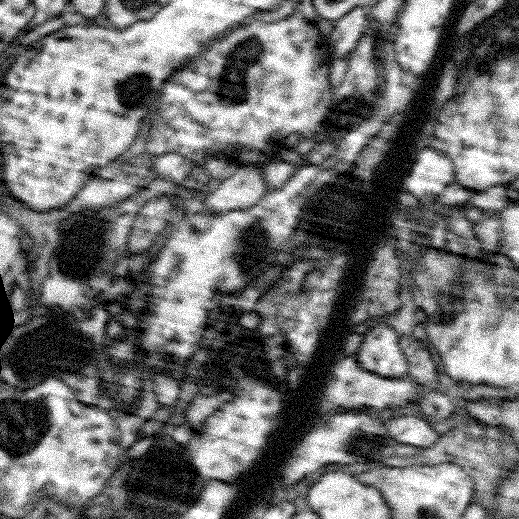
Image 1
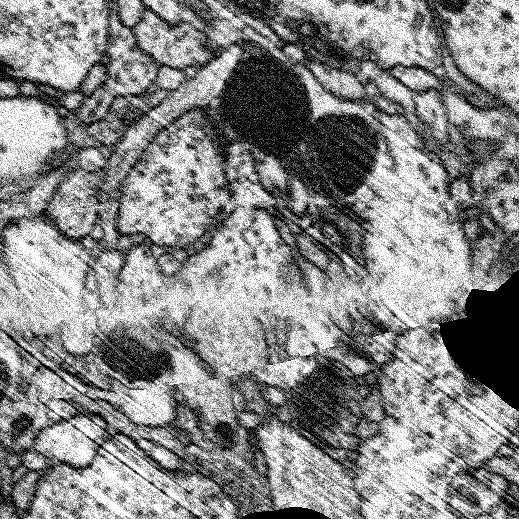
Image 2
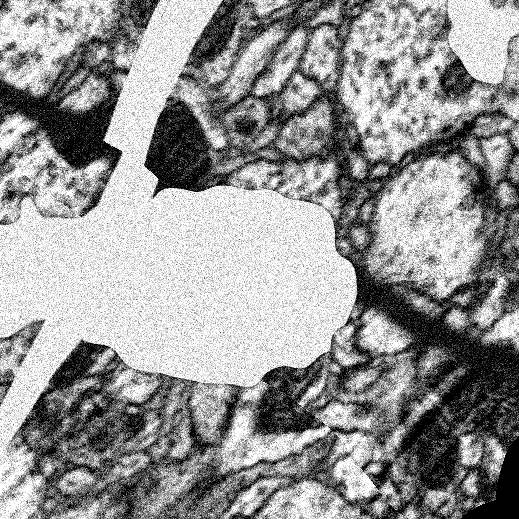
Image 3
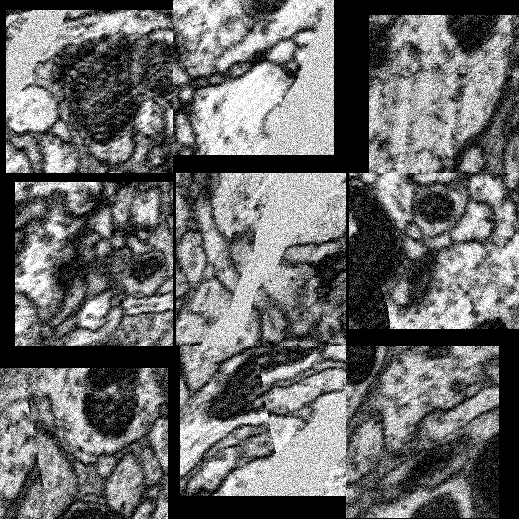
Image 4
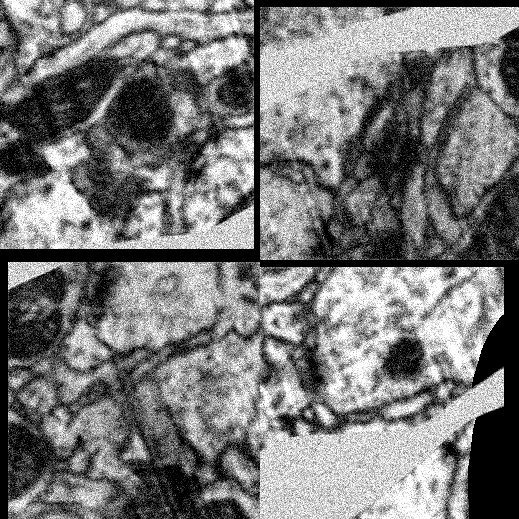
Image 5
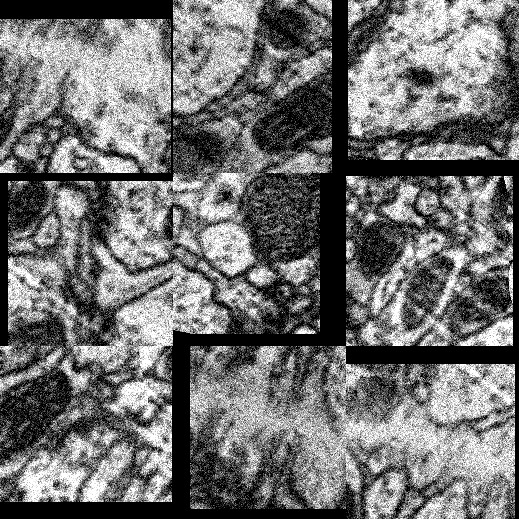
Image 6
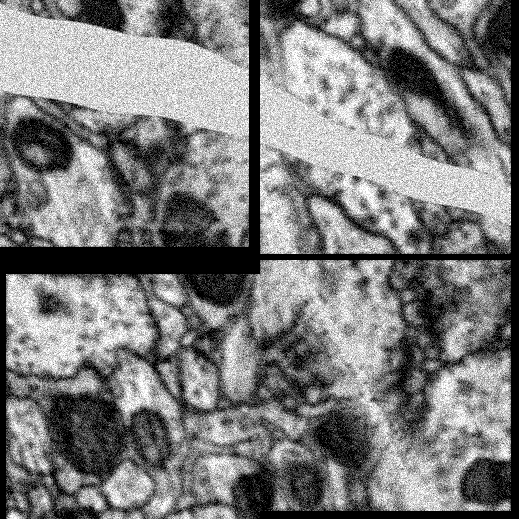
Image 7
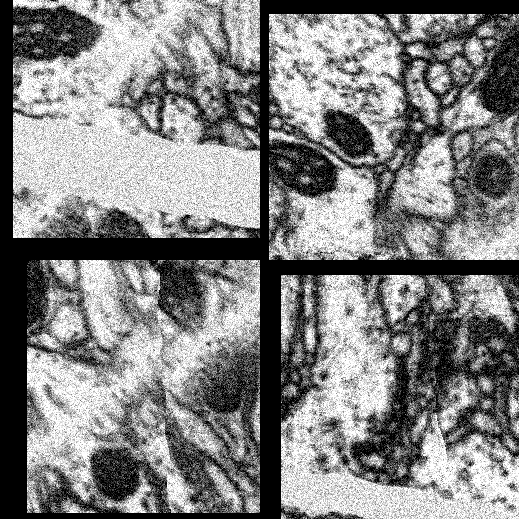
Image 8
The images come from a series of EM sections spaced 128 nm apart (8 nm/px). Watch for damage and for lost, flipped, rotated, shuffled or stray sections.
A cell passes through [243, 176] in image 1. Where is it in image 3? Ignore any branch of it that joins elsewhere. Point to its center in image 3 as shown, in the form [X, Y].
[84, 101]

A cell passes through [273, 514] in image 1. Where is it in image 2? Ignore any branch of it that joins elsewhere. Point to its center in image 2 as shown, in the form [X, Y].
[165, 459]

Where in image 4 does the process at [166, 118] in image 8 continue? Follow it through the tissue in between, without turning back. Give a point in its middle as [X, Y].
[125, 488]

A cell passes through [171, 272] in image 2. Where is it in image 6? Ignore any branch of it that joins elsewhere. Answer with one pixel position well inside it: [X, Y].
[378, 464]

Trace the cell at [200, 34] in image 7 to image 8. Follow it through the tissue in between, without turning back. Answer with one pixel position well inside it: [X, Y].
[419, 96]

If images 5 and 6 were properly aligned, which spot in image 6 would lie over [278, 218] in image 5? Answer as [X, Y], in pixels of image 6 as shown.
[446, 6]

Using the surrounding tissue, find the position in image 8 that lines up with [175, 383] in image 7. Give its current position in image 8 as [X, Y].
[155, 117]

